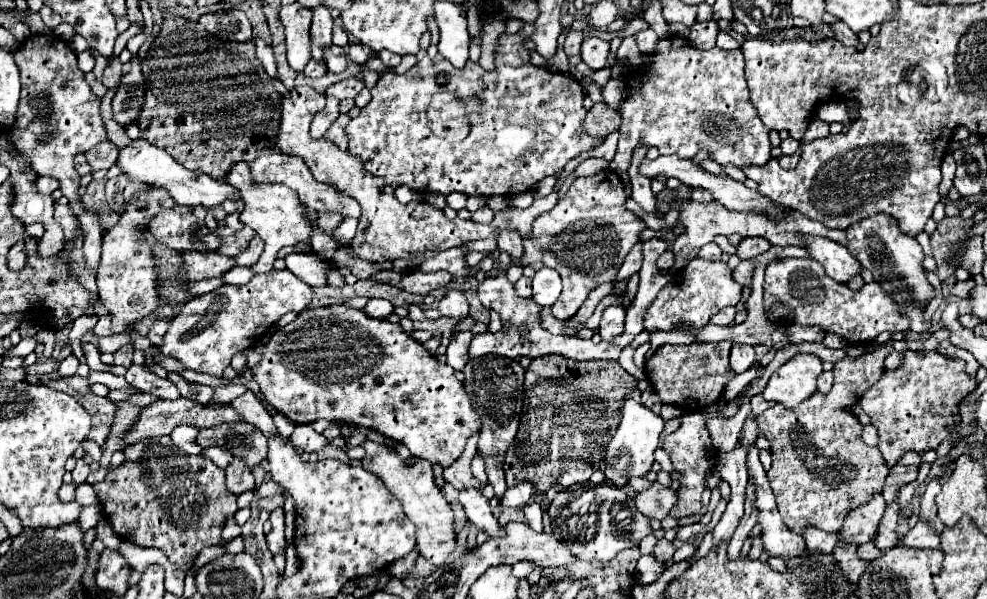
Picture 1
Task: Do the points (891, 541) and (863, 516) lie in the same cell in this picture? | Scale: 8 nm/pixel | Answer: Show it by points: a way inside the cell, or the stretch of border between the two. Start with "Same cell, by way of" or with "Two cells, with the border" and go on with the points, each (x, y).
Two cells, with the border (872, 540), (874, 538), (874, 535), (877, 535), (877, 530), (879, 524), (881, 523), (882, 515), (887, 504)

